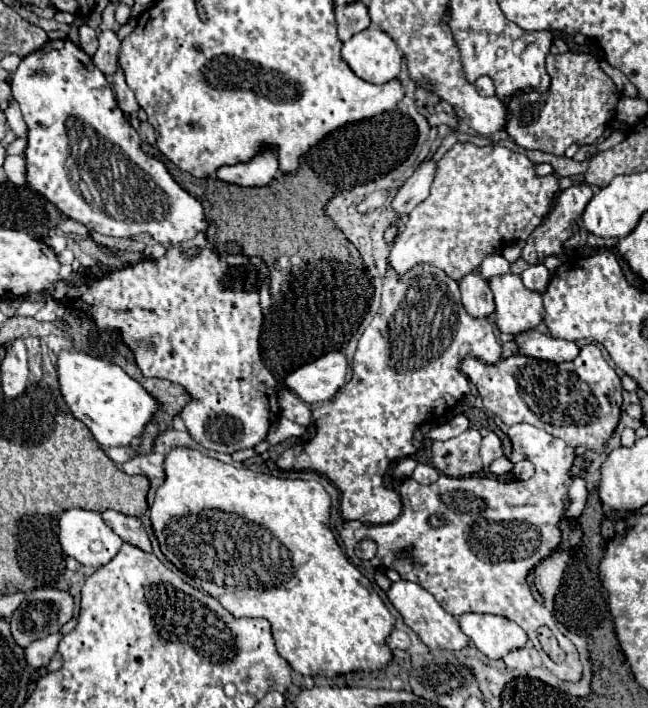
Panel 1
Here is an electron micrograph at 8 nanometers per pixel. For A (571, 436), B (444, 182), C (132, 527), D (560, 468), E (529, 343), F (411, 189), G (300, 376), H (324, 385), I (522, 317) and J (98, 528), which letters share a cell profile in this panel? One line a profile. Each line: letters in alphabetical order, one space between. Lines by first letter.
A
B
C
D
E
F
G H
I
J

